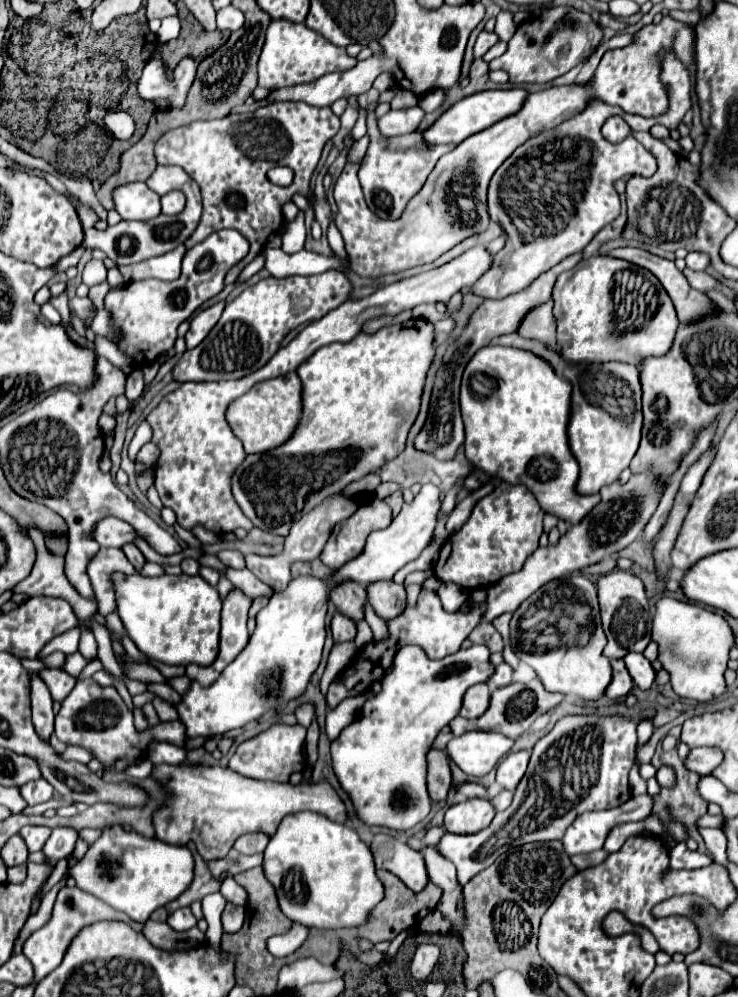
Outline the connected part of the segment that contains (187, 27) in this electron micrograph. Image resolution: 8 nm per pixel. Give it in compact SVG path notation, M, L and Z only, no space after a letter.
M177 4L177 6L179 6L179 18L181 18L181 34L175 40L169 40L157 46L153 52L153 56L161 56L165 60L167 68L173 68L183 56L201 60L209 56L209 52L215 52L219 44L227 40L227 32L203 30L183 4Z

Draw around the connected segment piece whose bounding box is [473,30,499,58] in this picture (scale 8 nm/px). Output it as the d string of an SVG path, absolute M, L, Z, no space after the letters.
M481 32L479 36L477 36L477 42L475 42L475 48L473 48L473 56L475 58L483 58L483 54L497 42L499 38L497 38L497 34L495 32Z

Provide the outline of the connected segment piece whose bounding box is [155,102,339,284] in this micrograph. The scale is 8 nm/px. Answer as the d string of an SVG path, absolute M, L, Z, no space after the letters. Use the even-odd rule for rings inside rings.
M275 102L249 114L229 114L209 122L189 122L165 132L155 144L157 164L181 166L199 184L203 196L203 216L197 230L185 242L187 249L203 242L203 238L215 230L239 230L249 240L251 250L245 260L237 262L231 272L227 272L225 284L233 284L241 270L265 248L267 238L281 230L281 206L289 202L295 192L309 196L309 180L321 158L321 150L337 130L339 118L331 108L315 108L305 102ZM275 166L287 166L295 172L291 186L281 188L269 182L267 172ZM229 194L243 194L245 208L229 206Z

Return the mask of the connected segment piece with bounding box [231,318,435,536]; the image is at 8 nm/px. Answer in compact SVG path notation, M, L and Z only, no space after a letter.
M412 318L405 322L403 326L401 326L401 324L395 324L395 326L389 326L389 328L381 328L381 330L375 332L375 334L363 334L363 332L361 332L361 334L357 334L351 342L345 342L345 344L335 342L335 344L323 346L323 348L315 350L303 364L299 364L297 374L299 374L301 386L303 386L303 390L301 390L301 406L303 406L303 408L301 408L301 420L299 420L299 424L297 424L293 436L291 436L285 444L281 444L281 446L277 446L277 448L273 448L273 450L267 450L265 454L259 452L259 454L249 454L249 456L245 456L245 460L235 468L235 472L233 472L233 476L231 476L231 492L233 492L233 498L235 498L235 502L239 504L241 512L253 522L253 526L257 526L257 528L261 528L261 530L265 530L265 532L277 534L277 536L287 536L291 524L293 524L295 520L299 520L305 512L309 512L313 506L317 506L325 496L343 490L343 488L349 486L351 482L363 478L363 476L369 474L369 472L379 470L385 462L393 460L393 458L403 450L405 440L407 440L407 434L409 434L409 428L411 428L411 424L413 424L415 418L417 418L417 412L419 412L419 398L421 398L423 384L425 384L425 374L427 374L427 370L429 370L429 366L431 366L433 356L435 356L435 350L433 350L433 324L429 324L429 322L422 319Z

